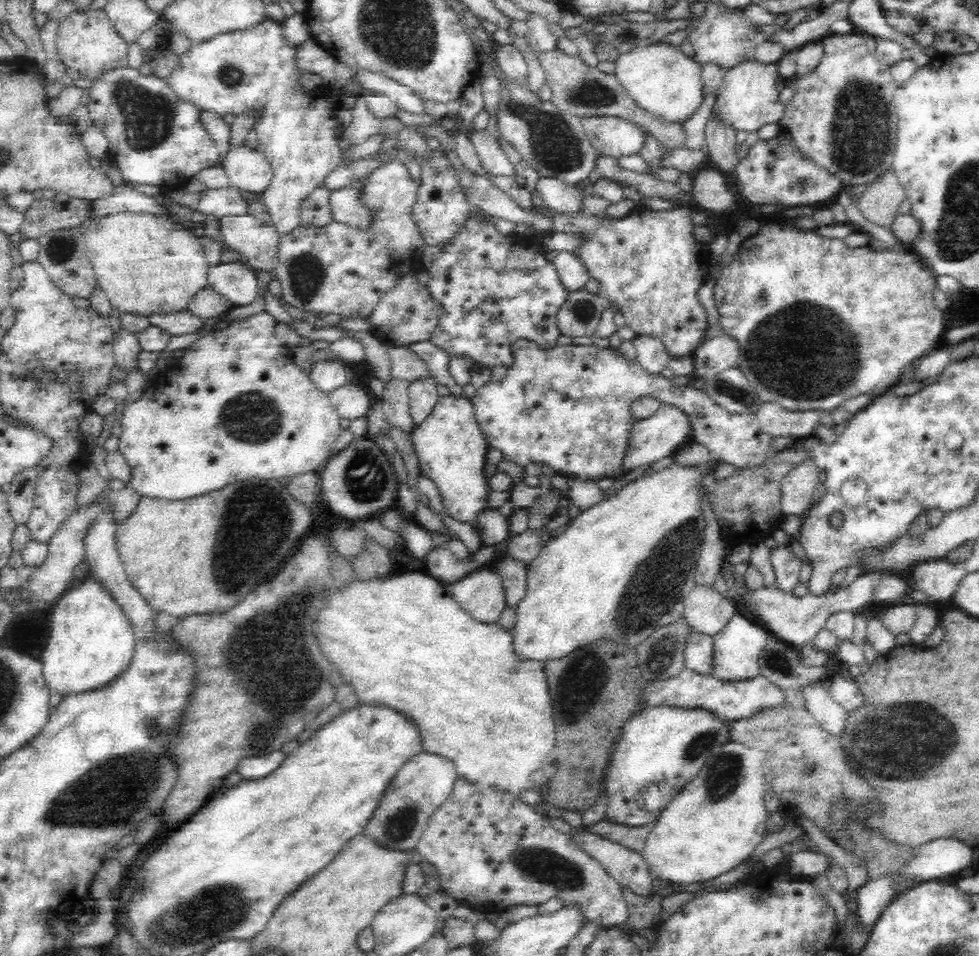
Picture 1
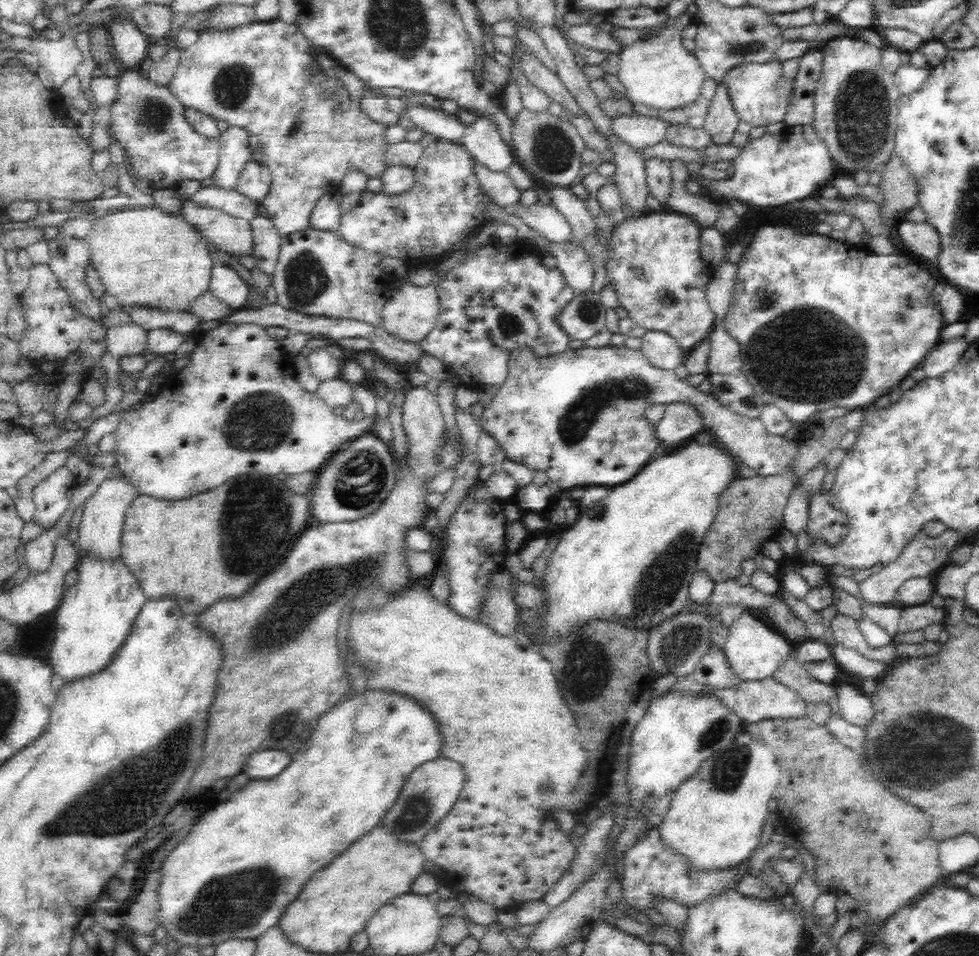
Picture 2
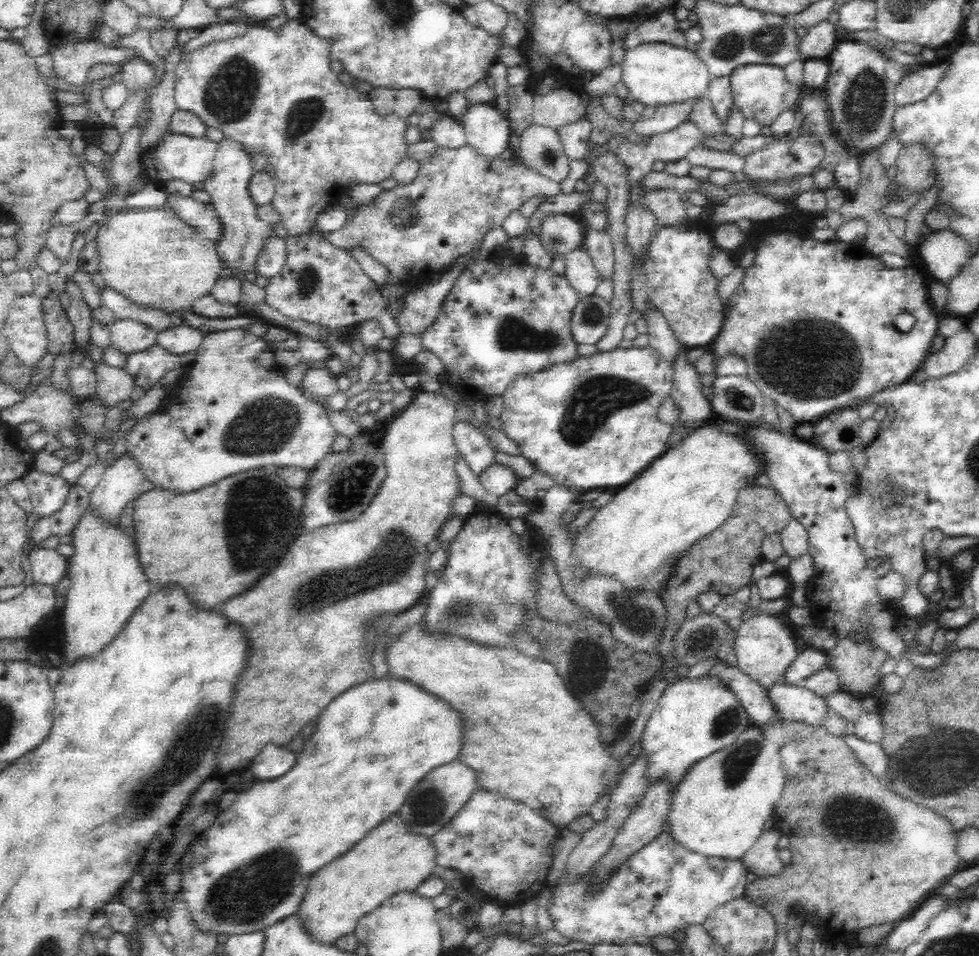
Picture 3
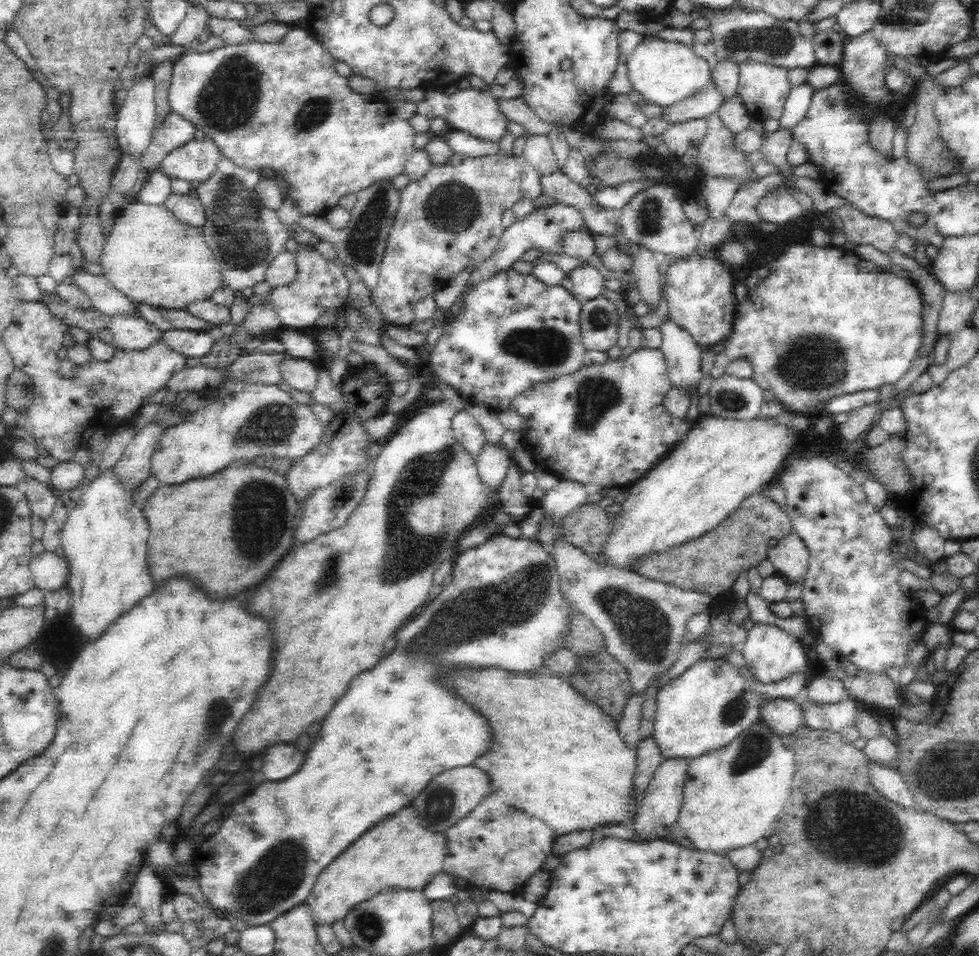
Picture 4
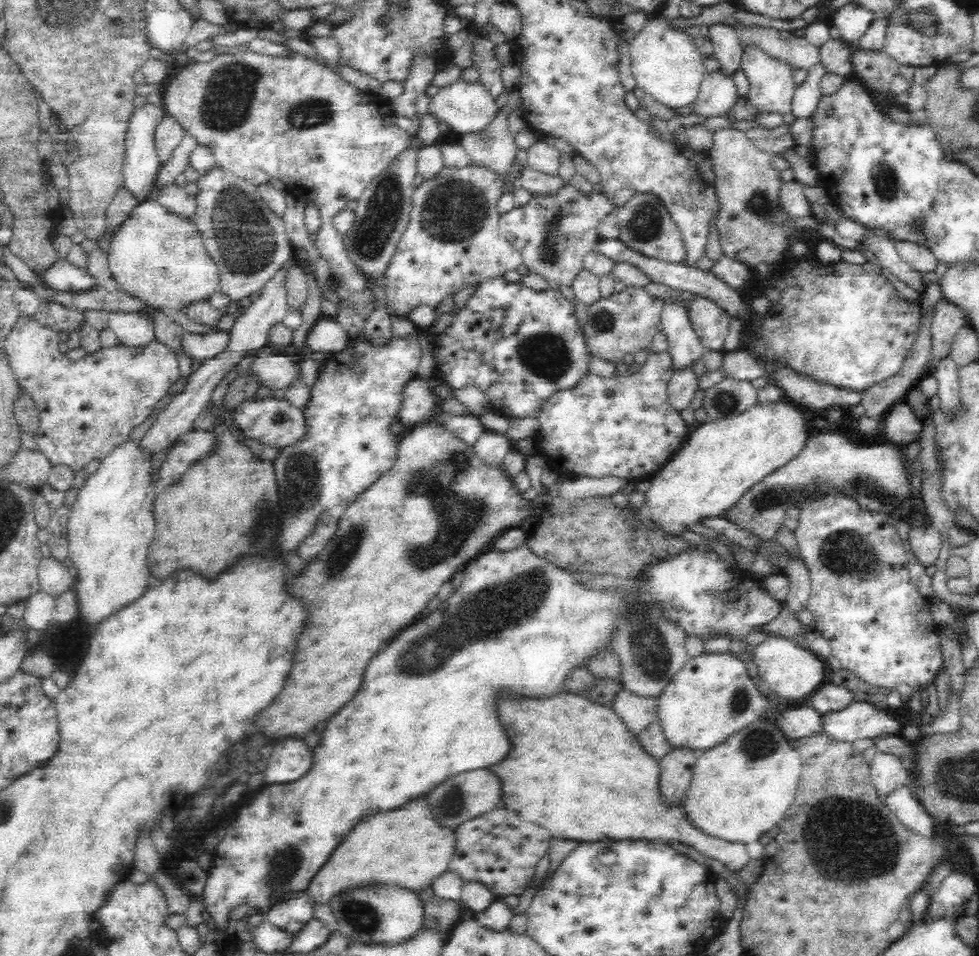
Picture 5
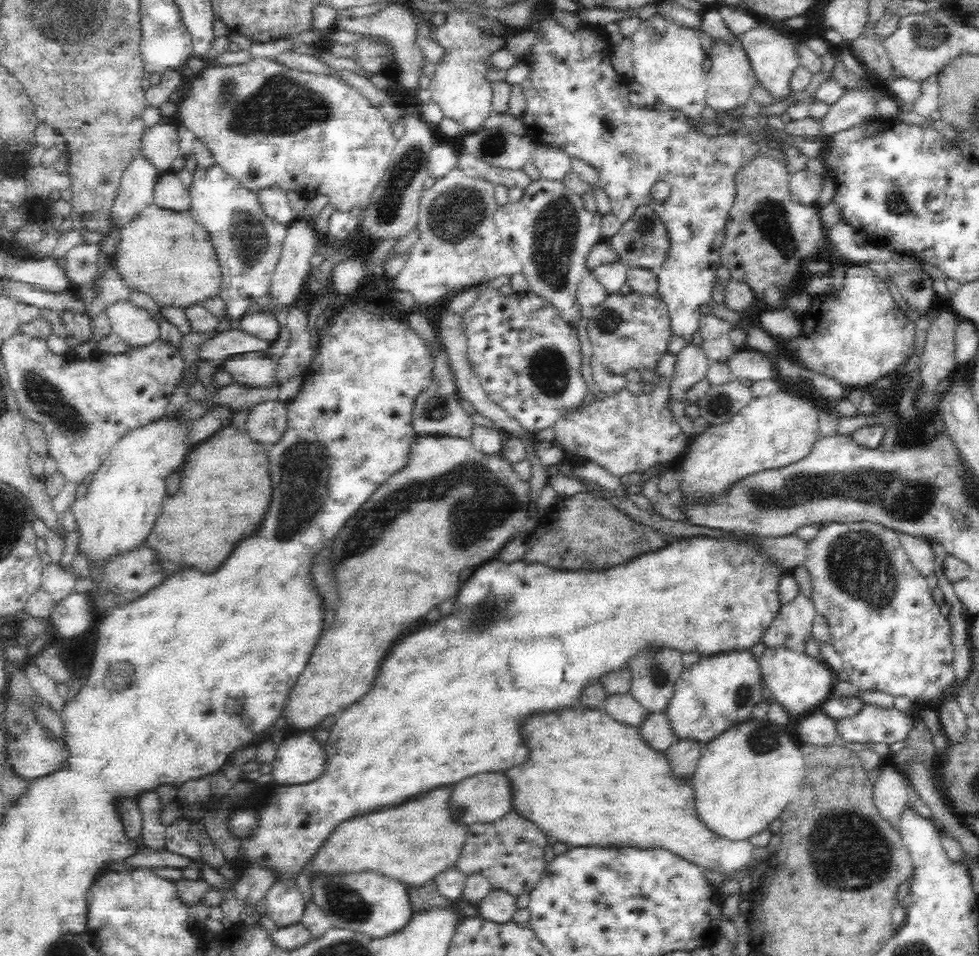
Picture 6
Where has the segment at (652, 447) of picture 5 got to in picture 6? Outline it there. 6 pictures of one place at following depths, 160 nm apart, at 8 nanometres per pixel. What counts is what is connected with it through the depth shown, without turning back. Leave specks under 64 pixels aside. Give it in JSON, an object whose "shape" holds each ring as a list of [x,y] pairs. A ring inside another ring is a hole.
{"shape":[[[666,353],[656,362],[656,382],[654,382],[654,390],[642,392],[642,394],[630,394],[628,389],[615,391],[614,394],[604,394],[599,391],[594,394],[590,404],[582,402],[582,406],[571,407],[563,414],[558,416],[558,420],[554,422],[555,440],[565,454],[565,458],[573,464],[580,461],[594,461],[600,467],[606,469],[611,475],[622,477],[633,472],[644,472],[654,466],[664,465],[674,462],[681,453],[686,450],[690,436],[686,435],[680,425],[676,423],[672,412],[668,410],[668,396],[671,396],[670,388],[672,377],[676,368],[677,355],[674,353]]]}

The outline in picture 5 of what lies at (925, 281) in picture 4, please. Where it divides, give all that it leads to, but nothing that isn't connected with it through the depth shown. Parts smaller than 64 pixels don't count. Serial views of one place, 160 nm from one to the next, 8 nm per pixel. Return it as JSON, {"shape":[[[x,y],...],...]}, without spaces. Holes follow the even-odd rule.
{"shape":[[[934,312],[927,317],[921,317],[919,321],[919,330],[914,341],[913,347],[910,349],[908,356],[902,363],[901,369],[890,378],[885,381],[876,383],[870,386],[869,389],[863,391],[863,397],[861,398],[861,404],[864,406],[864,415],[881,420],[883,415],[889,410],[889,408],[898,400],[903,397],[930,371],[931,356],[932,356],[932,343],[931,343],[931,318]]]}

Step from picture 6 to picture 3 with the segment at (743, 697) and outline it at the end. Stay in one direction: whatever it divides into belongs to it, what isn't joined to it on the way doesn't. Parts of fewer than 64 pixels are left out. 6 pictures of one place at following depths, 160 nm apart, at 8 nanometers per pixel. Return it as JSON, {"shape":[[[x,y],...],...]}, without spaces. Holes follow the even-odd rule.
{"shape":[[[812,644],[807,645],[804,650],[798,651],[796,658],[792,660],[786,669],[783,680],[790,684],[801,684],[812,672],[818,672],[829,664],[827,651],[819,650]],[[708,677],[697,681],[674,681],[659,698],[640,734],[638,744],[644,757],[644,792],[653,784],[664,783],[672,798],[693,764],[730,746],[741,732],[752,725],[737,698],[718,681]]]}

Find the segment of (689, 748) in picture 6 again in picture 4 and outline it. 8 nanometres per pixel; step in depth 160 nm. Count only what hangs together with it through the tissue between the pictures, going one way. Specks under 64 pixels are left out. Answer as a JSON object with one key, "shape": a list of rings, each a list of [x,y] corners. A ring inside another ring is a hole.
{"shape":[[[682,758],[664,759],[656,769],[654,776],[644,791],[643,797],[636,804],[632,820],[634,821],[635,839],[630,841],[651,841],[663,836],[669,836],[676,825],[678,812],[682,806],[682,786],[686,782],[688,760]]]}

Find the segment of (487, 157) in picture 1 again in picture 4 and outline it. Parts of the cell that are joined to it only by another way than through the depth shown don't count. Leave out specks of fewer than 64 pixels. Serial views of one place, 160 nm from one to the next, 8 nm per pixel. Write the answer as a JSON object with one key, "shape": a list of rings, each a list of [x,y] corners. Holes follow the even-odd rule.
{"shape":[[[474,87],[458,89],[454,94],[446,94],[440,89],[430,89],[422,101],[416,103],[416,110],[422,116],[440,116],[448,127],[465,131],[484,142],[498,143],[507,132],[509,116],[498,108],[498,101],[490,93]]]}

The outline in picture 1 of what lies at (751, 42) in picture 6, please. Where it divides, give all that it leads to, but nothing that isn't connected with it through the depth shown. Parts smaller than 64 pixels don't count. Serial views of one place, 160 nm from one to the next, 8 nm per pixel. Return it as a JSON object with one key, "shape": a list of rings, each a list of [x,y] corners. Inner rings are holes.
{"shape":[[[751,58],[738,62],[728,69],[716,90],[716,100],[711,110],[712,119],[717,124],[730,126],[735,132],[741,130],[746,135],[757,133],[766,124],[778,123],[783,112],[783,102],[778,99],[782,80],[776,64],[759,64]]]}

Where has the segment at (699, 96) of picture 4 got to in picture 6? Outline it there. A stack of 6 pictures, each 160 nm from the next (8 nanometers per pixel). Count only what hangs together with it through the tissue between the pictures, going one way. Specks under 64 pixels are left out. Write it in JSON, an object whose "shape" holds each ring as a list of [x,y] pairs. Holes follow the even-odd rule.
{"shape":[[[715,40],[710,52],[709,58],[712,60],[712,68],[705,76],[707,82],[705,99],[706,104],[718,114],[738,108],[744,102],[748,102],[751,99],[752,88],[758,85],[758,77],[755,77],[755,71],[751,69],[751,63],[745,54],[743,45],[738,45],[739,43],[740,41],[737,42],[737,40],[729,43]]]}

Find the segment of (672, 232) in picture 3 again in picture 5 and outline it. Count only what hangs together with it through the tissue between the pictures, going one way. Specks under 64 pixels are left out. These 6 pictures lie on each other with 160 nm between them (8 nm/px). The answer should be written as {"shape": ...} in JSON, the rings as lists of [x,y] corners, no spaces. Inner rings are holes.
{"shape":[[[696,294],[686,305],[690,324],[705,350],[723,352],[731,316],[713,299],[700,294]]]}

